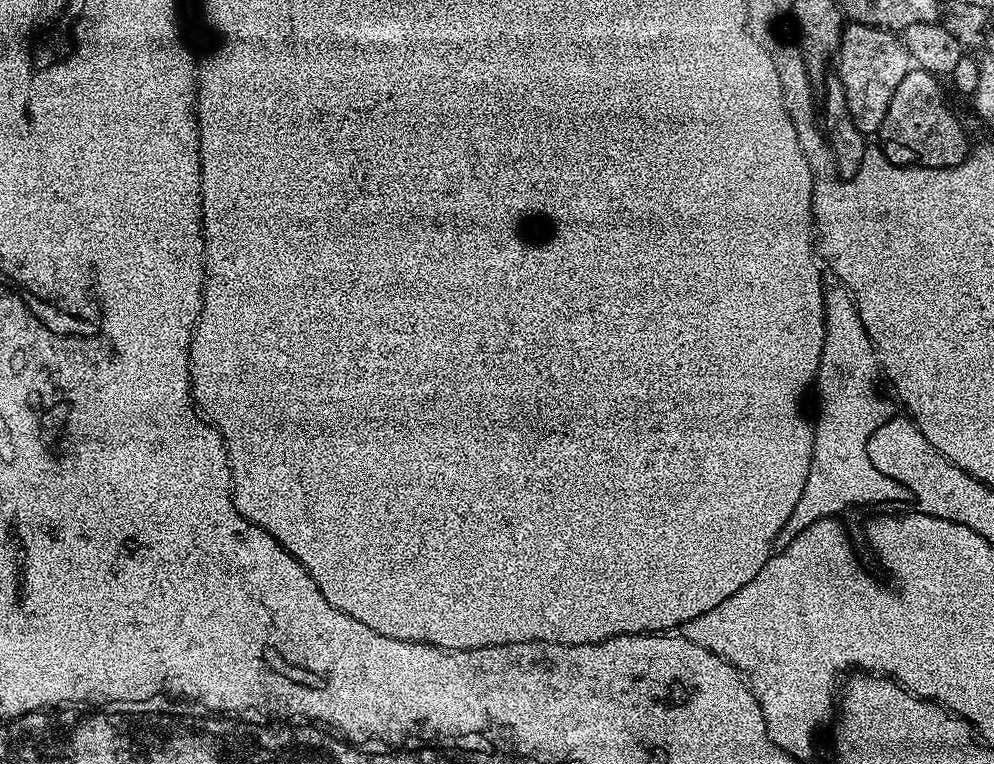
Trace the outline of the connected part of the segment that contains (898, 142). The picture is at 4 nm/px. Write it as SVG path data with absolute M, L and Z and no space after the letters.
M917 67L909 70L906 78L898 82L898 90L894 90L894 98L890 98L886 118L878 133L878 147L892 164L898 164L901 168L949 168L958 166L968 156L968 136L964 133L959 118L952 113L952 108L944 97L944 88L940 84L943 83L932 73Z

